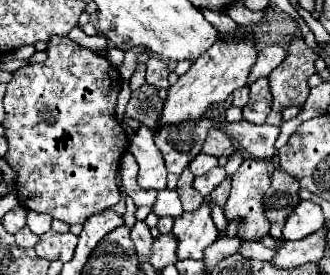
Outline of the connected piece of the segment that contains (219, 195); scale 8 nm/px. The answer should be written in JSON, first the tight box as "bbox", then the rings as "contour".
{"bbox":[211,177,231,207],"contour":[[[227,177],[213,193],[211,193],[211,199],[213,199],[213,203],[215,205],[219,205],[219,207],[223,207],[225,205],[225,201],[227,201],[227,197],[229,197],[229,189],[231,189],[231,179]]]}

